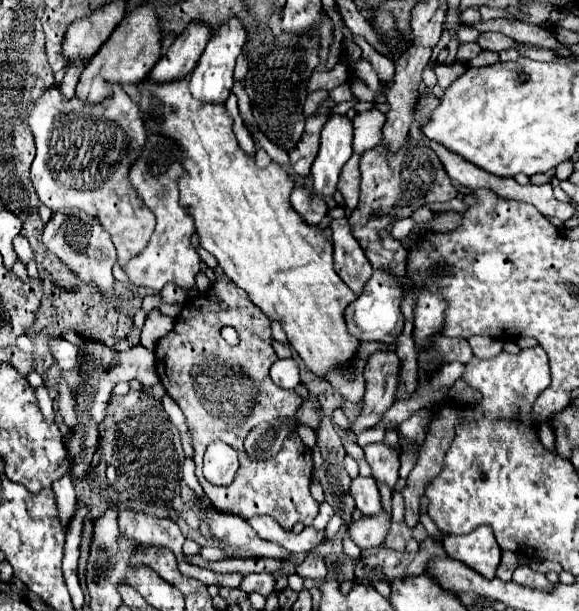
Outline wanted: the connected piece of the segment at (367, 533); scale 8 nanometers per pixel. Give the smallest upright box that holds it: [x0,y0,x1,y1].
[348,484,392,550]

